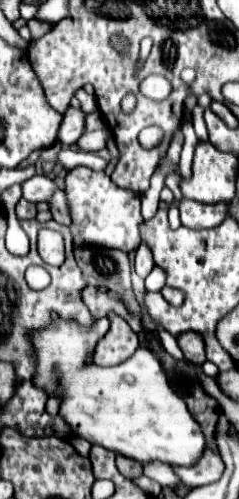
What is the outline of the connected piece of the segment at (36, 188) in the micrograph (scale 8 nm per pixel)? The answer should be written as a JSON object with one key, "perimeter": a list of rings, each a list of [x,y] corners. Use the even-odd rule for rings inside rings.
{"perimeter":[[[34,175],[32,179],[22,183],[22,197],[26,197],[26,200],[33,203],[47,202],[56,193],[56,189],[58,185],[52,177]],[[44,183],[46,183],[46,191],[44,191]]]}

